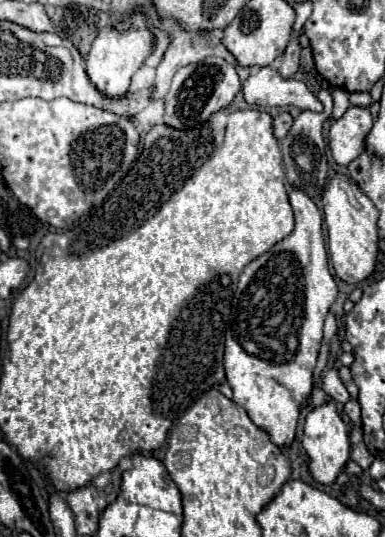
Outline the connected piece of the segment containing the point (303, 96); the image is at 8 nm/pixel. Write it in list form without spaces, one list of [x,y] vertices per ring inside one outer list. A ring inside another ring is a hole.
[[[272,66],[260,68],[242,84],[244,100],[250,106],[298,106],[300,110],[322,112],[322,102],[306,88],[304,82],[282,78]]]

